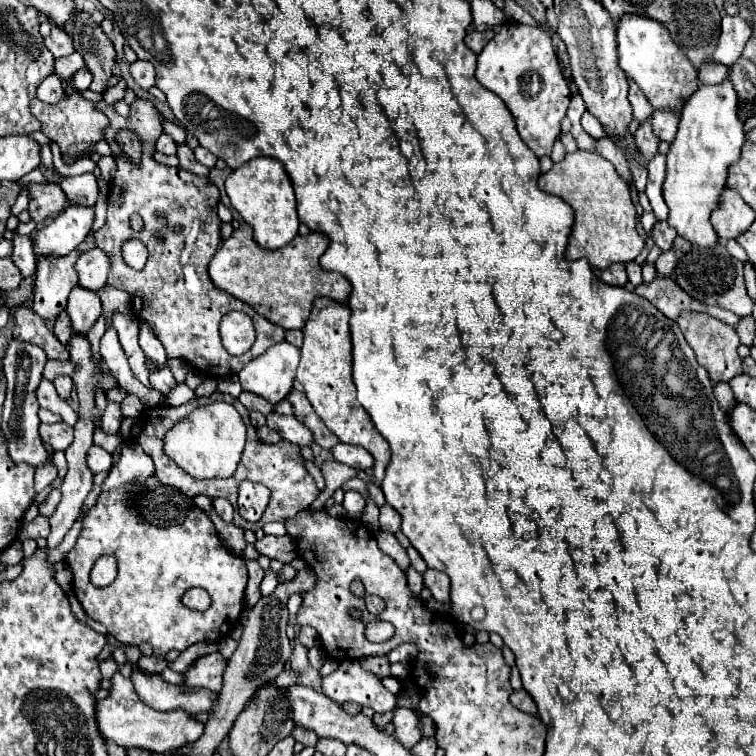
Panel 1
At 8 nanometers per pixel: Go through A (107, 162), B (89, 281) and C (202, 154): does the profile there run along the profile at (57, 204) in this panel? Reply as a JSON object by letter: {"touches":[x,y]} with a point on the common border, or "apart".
{"A":"apart","B":"apart","C":"apart"}

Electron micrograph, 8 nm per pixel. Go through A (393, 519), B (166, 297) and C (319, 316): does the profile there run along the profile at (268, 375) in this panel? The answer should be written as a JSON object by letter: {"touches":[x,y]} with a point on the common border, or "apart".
{"A":"apart","B":{"touches":[260,354]},"C":{"touches":[298,362]}}

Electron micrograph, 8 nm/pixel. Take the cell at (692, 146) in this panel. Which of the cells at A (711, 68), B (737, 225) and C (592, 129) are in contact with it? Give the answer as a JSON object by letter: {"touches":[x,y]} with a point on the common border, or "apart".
{"A":{"touches":[718,82]},"B":{"touches":[712,212]},"C":"apart"}

